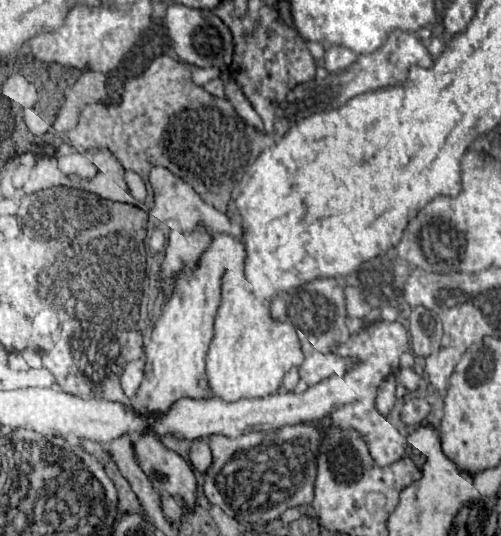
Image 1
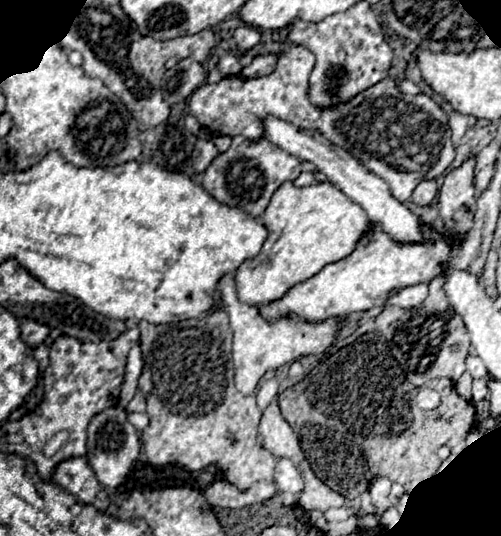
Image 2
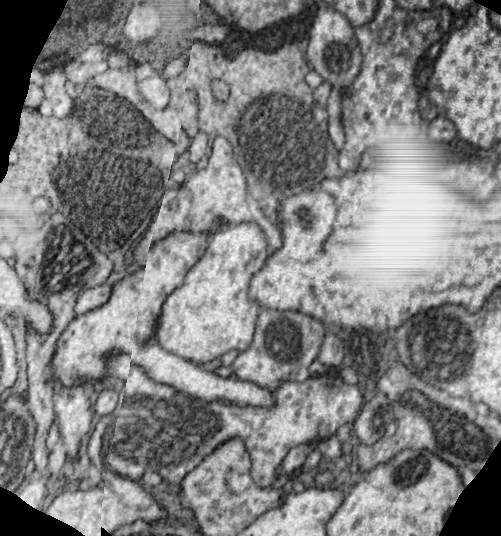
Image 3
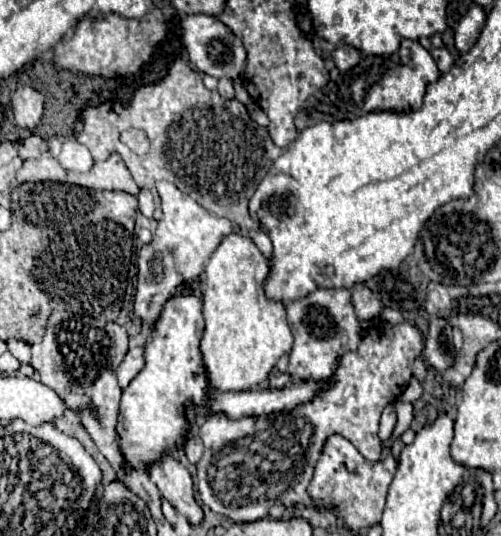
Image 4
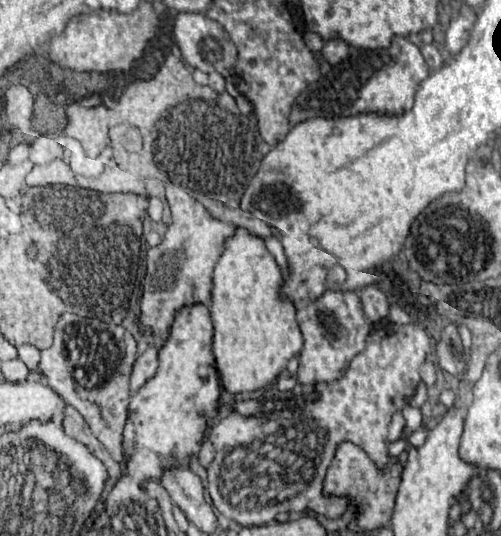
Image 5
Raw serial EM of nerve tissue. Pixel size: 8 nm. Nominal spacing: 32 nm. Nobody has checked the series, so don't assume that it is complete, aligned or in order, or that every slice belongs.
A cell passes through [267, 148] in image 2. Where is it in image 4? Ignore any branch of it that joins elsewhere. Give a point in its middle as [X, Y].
[326, 326]

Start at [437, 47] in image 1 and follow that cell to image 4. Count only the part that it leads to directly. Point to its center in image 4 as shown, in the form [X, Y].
[443, 59]

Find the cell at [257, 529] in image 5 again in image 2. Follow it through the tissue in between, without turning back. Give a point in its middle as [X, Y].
[471, 83]

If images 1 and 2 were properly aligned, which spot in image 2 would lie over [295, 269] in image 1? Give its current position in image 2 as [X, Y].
[221, 220]

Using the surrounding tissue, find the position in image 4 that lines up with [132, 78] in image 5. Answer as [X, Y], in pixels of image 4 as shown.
[141, 81]

